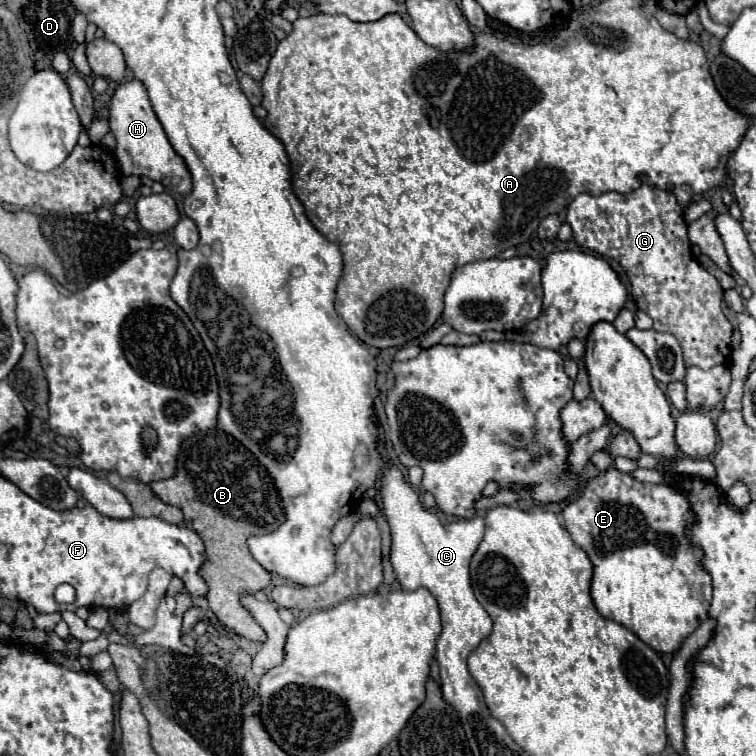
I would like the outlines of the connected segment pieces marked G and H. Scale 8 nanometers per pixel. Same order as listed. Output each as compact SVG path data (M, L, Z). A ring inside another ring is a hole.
M642 185L640 189L630 191L626 195L582 193L568 205L566 221L570 223L574 239L580 247L588 247L590 251L596 251L604 257L612 257L622 265L632 283L632 295L638 303L638 309L652 317L656 331L672 333L678 339L686 367L698 365L702 369L710 369L718 363L730 361L732 325L722 311L724 289L720 287L714 275L710 275L704 267L698 265L696 257L692 255L688 229L684 223L684 209L676 203L676 197L670 191Z
M132 79L132 81L122 83L116 89L112 103L110 103L110 129L118 143L114 157L116 157L118 169L124 177L144 175L144 177L150 177L152 181L162 183L166 189L170 189L174 193L182 193L182 195L190 193L190 189L192 189L190 173L188 173L184 161L176 155L176 151L168 143L168 137L150 105L148 91L140 81Z

